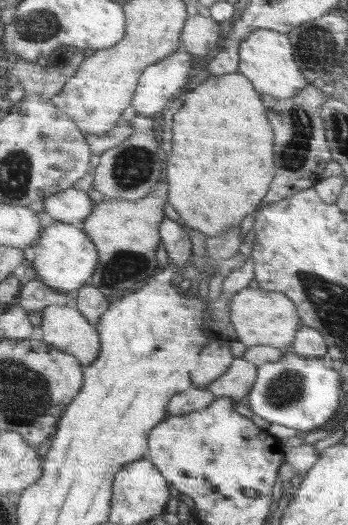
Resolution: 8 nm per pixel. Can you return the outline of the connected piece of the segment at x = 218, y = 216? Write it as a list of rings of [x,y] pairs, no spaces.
[[[238,71],[209,77],[187,95],[184,108],[176,116],[174,156],[170,158],[166,171],[166,177],[172,182],[170,202],[190,228],[198,229],[208,237],[216,237],[226,229],[240,226],[240,220],[259,206],[266,196],[276,174],[272,154],[274,132],[258,94],[251,80]]]

